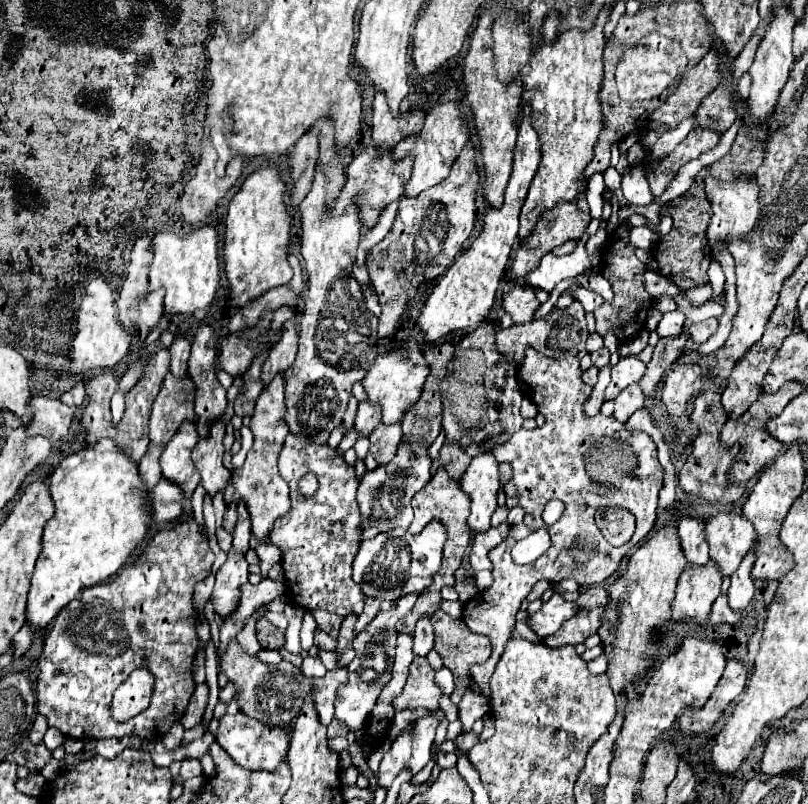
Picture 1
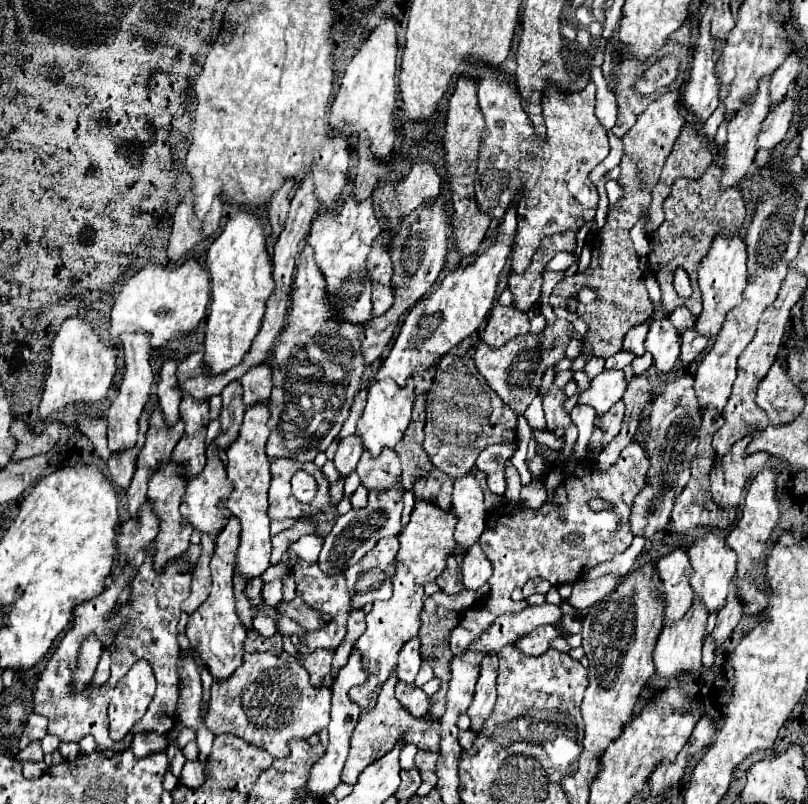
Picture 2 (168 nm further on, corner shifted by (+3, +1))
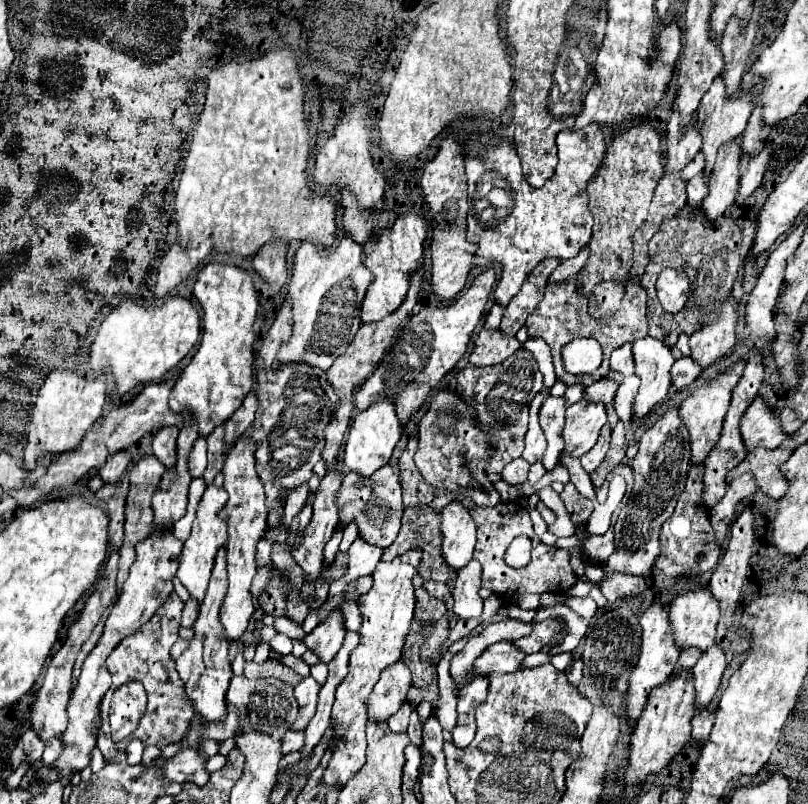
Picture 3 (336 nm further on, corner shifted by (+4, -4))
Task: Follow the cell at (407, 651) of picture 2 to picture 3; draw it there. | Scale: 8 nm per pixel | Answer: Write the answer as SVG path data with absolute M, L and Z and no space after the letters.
M397 661L389 665L383 673L375 689L365 701L367 721L371 723L387 723L387 719L397 713L403 705L407 689L411 687L411 671L405 663Z

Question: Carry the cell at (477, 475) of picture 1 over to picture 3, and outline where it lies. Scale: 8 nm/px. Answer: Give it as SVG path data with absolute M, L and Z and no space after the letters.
M453 501L441 511L441 555L451 569L463 569L475 549L475 523L461 503Z

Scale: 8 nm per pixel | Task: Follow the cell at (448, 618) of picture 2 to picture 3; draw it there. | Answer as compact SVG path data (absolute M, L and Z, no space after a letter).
M423 587L415 589L415 615L411 629L405 637L401 661L405 661L413 673L413 687L427 687L433 679L433 663L441 655L441 647L449 637L449 611L443 601L431 597Z

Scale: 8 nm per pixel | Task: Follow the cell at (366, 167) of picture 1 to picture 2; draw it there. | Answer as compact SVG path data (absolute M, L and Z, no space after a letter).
M350 194L340 210L334 212L322 212L312 222L312 230L308 236L308 244L316 252L316 264L326 276L328 282L328 294L330 304L340 312L342 320L350 322L366 322L370 320L370 280L366 272L366 256L372 248L372 242L378 238L378 232L382 232L382 224L376 218L374 212L374 200L372 196L356 202L356 196Z

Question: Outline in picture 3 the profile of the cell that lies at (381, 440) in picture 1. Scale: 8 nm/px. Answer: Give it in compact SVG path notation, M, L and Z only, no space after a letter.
M385 465L373 477L361 479L357 473L347 473L343 477L341 489L337 491L337 503L339 507L339 525L347 527L349 523L357 523L359 537L365 539L371 545L377 547L389 547L401 527L401 517L403 517L403 503L401 507L395 507L401 501L401 485L399 485L399 473L391 467Z

